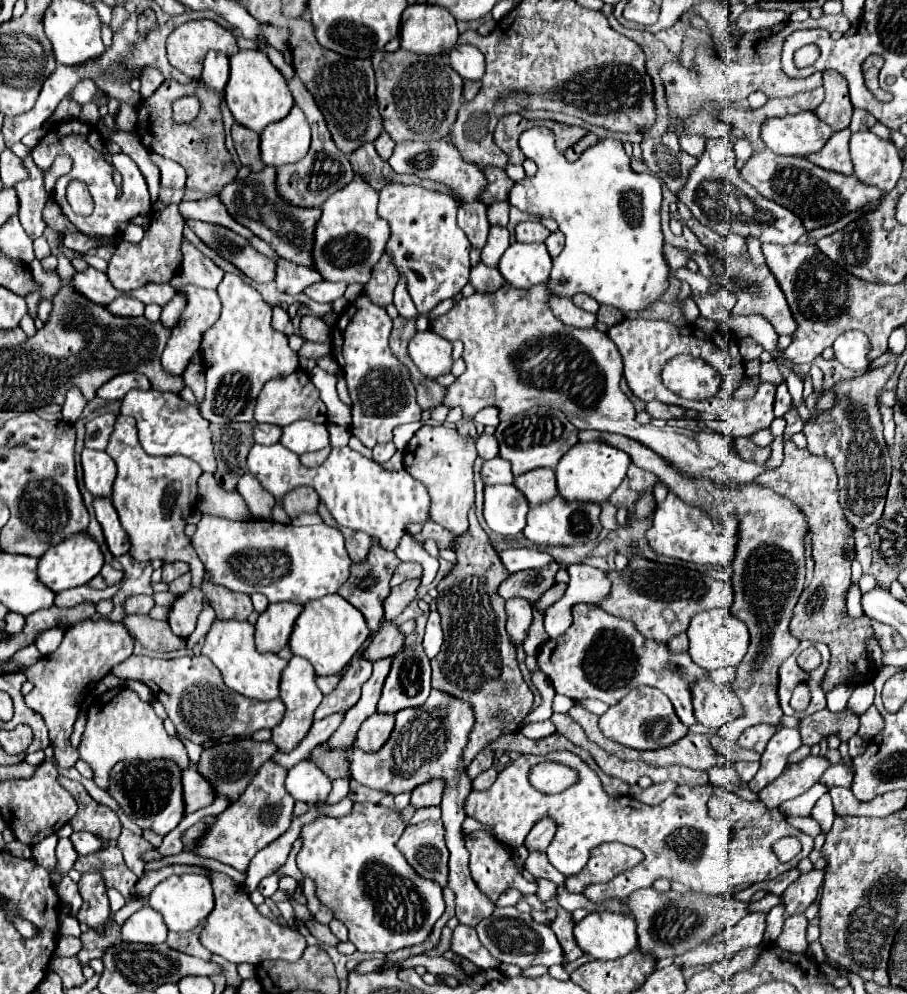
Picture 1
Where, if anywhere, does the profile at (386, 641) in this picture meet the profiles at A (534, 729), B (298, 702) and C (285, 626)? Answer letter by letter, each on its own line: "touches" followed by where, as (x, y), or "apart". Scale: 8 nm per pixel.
A: apart
B: apart
C: apart

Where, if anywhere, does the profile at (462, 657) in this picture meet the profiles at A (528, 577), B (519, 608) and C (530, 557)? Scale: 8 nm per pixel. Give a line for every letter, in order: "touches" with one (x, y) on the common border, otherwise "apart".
A: touches (498, 586)
B: touches (505, 625)
C: touches (502, 563)

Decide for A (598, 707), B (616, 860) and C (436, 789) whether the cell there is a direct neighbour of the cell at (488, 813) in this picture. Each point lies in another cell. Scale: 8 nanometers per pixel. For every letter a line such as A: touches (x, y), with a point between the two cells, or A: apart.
A: apart
B: touches (615, 875)
C: apart

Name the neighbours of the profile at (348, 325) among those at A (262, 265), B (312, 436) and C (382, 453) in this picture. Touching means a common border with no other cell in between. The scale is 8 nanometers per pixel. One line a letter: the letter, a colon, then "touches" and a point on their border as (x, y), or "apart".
A: apart
B: apart
C: touches (382, 443)

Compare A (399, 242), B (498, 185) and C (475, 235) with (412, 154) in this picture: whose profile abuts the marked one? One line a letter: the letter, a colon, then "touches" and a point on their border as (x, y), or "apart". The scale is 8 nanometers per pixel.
A: touches (456, 197)
B: touches (486, 184)
C: touches (469, 202)

